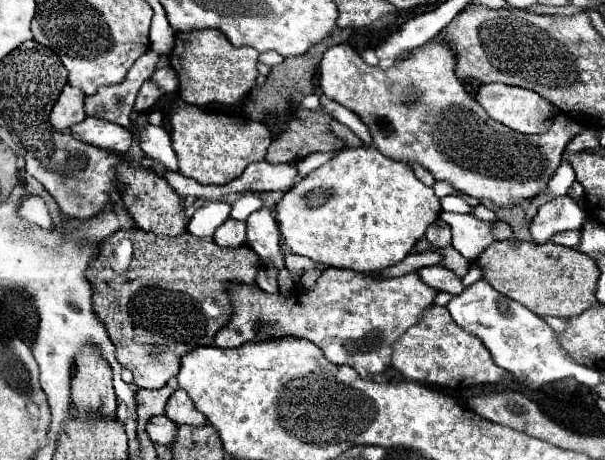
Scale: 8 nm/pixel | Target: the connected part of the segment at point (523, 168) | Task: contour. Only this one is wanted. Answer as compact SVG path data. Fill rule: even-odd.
M433 39L429 45L419 47L419 49L413 51L405 61L395 63L395 65L389 67L389 69L381 69L381 67L371 67L371 65L367 65L367 63L359 57L359 53L353 51L349 45L335 45L335 47L331 47L331 49L327 49L327 51L323 53L321 67L319 67L319 75L321 75L321 83L319 83L319 85L321 85L321 91L323 91L327 97L331 97L333 101L339 101L343 107L347 107L349 111L353 111L353 113L357 113L357 115L361 117L361 121L363 121L363 123L369 127L369 131L371 131L373 145L375 145L383 155L387 155L387 157L391 157L391 159L395 159L395 161L403 161L403 163L407 163L407 165L421 165L421 167L425 167L425 169L435 177L435 181L447 181L457 193L465 193L465 195L475 197L475 199L479 199L479 201L489 201L489 203L493 203L495 207L513 207L513 205L519 205L521 201L531 201L531 199L539 197L541 193L547 191L549 179L555 175L557 167L561 165L561 161L563 161L563 151L565 151L567 143L569 143L573 137L577 137L581 131L585 131L585 127L583 127L581 123L573 121L573 119L567 119L565 115L559 115L559 117L555 117L555 121L553 121L553 125L551 125L551 129L549 129L547 133L523 135L523 133L511 131L509 127L503 127L501 123L495 123L495 119L491 119L491 117L483 111L483 107L479 107L479 103L475 103L475 97L471 97L471 95L465 91L463 83L461 83L459 77L455 75L455 63L457 63L455 53L453 53L451 45L449 45L445 39Z

